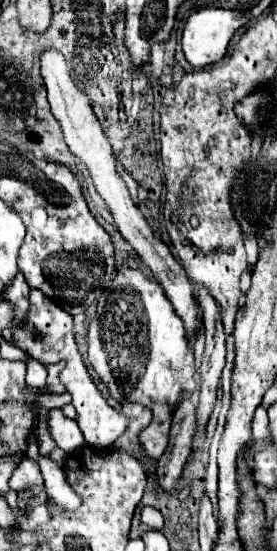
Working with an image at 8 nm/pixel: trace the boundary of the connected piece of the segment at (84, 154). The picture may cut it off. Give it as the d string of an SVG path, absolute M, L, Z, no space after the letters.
M48 47L48 49L42 51L42 55L40 55L40 71L42 71L42 79L44 79L44 85L46 85L46 91L48 91L48 101L50 101L52 113L54 113L56 121L60 123L60 127L64 131L66 145L88 167L98 195L106 201L108 211L114 215L114 223L116 223L118 231L132 245L132 249L136 251L140 261L150 269L150 273L162 283L166 297L174 305L174 311L184 321L186 337L188 337L190 345L194 345L196 339L204 333L204 325L202 325L202 309L200 309L200 303L196 301L196 297L194 297L192 283L188 281L184 267L170 253L168 245L164 245L158 237L154 237L146 217L134 205L124 179L116 171L116 157L112 153L108 137L104 135L104 129L102 129L100 121L98 121L98 117L96 117L96 113L92 109L90 97L74 83L74 79L70 75L70 69L68 69L68 63L66 63L64 55L58 49Z

